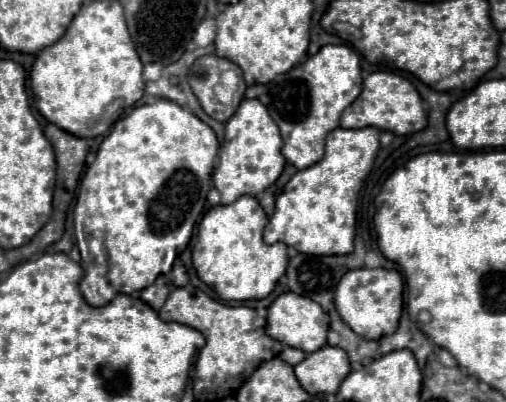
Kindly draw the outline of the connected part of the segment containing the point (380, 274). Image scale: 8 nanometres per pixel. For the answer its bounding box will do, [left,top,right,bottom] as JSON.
[335,268,403,340]

